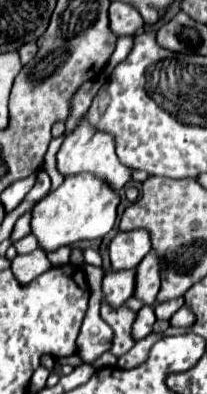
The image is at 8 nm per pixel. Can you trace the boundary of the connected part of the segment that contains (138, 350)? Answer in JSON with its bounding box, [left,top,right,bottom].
[117,333,157,369]

